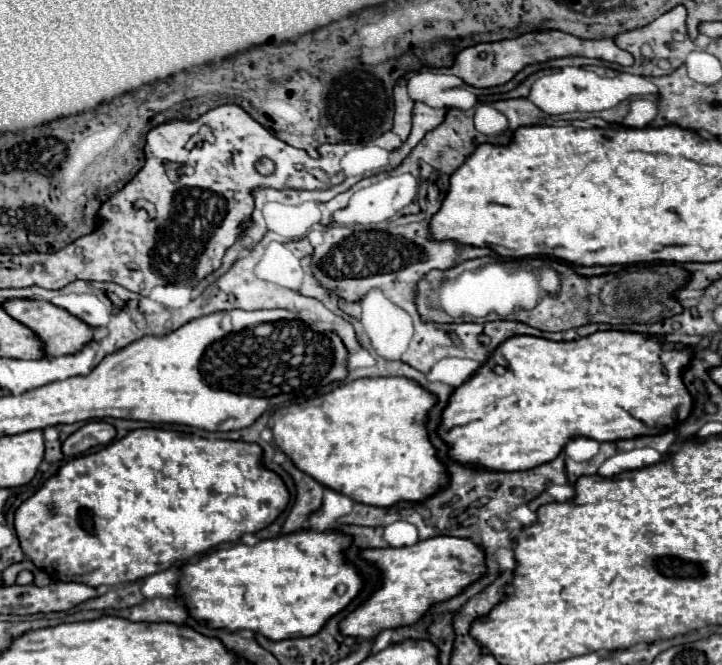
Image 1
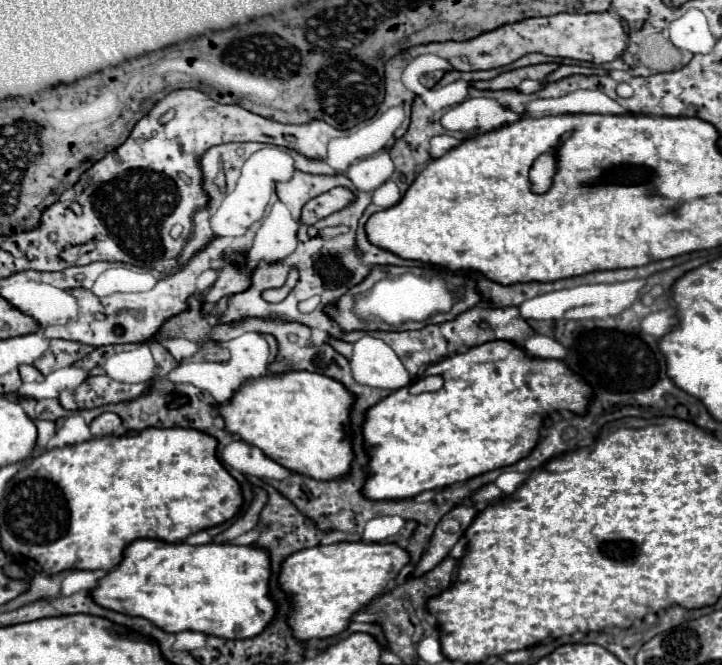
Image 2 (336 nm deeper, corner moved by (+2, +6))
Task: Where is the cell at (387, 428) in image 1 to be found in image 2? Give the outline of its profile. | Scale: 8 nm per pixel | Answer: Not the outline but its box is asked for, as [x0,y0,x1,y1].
[215,372,353,480]

